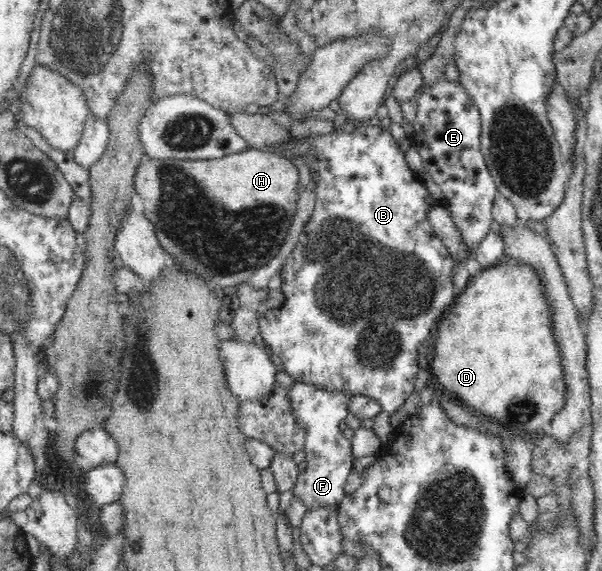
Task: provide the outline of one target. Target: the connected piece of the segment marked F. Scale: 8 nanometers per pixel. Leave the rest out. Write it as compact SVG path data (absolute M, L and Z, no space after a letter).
M306 383L292 385L288 395L297 424L304 427L304 452L307 462L305 472L300 473L296 486L292 488L293 498L302 501L306 510L313 510L314 507L336 508L346 496L344 486L354 464L352 441L342 433L346 416L350 414L348 400L352 395L328 391Z

